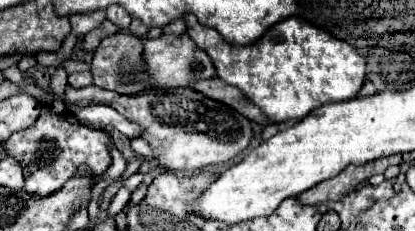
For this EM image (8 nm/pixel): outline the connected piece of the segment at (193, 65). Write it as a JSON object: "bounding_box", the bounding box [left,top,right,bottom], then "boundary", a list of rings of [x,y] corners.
{"bounding_box":[145,34,215,88],"boundary":[[[161,34],[155,40],[145,40],[145,60],[149,66],[149,78],[153,82],[153,88],[189,86],[191,82],[215,76],[215,66],[211,58],[205,50],[199,50],[199,46],[189,38],[189,34]]]}

